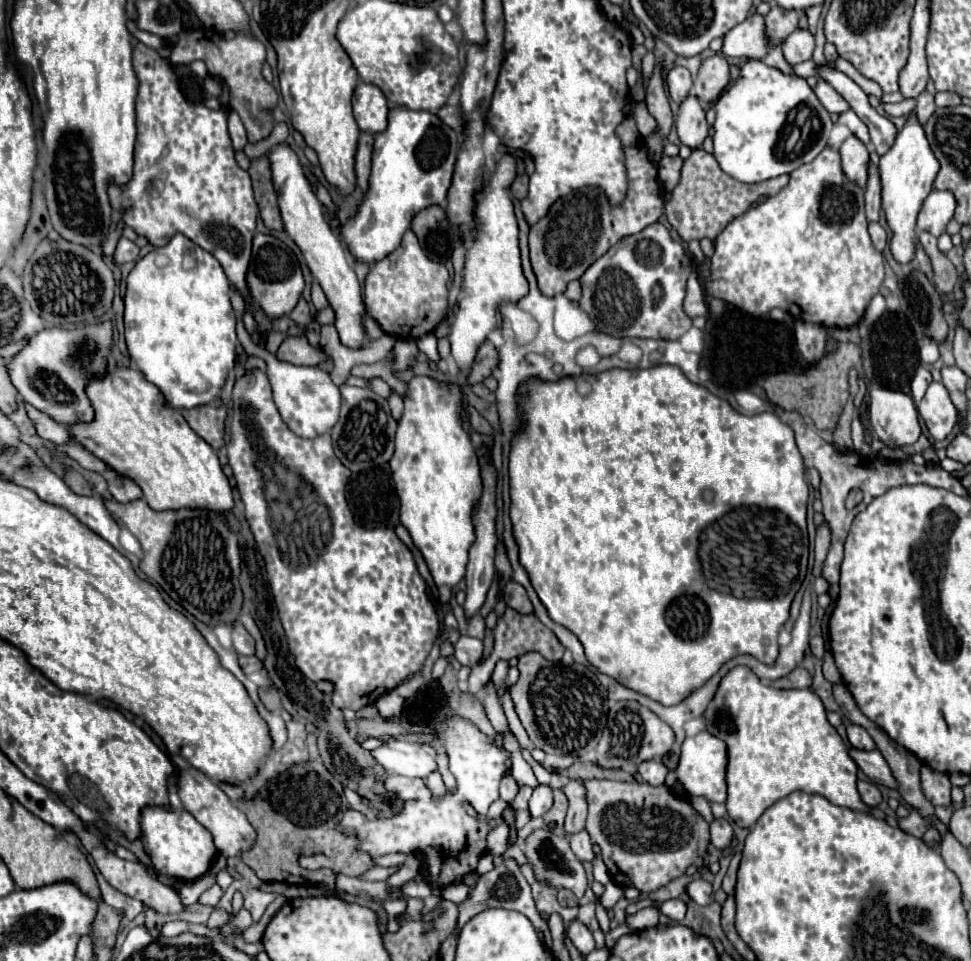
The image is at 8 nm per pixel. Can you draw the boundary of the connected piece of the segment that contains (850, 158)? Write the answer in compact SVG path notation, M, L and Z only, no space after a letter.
M850 136L840 148L840 158L842 158L844 176L850 182L864 188L868 178L868 160L870 160L866 146L860 144L860 140L856 140L854 136Z

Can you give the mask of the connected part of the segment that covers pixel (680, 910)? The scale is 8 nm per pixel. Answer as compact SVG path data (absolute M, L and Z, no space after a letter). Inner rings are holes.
M666 900L662 906L660 906L660 912L670 918L672 922L680 922L684 918L684 912L686 912L686 904L682 900Z

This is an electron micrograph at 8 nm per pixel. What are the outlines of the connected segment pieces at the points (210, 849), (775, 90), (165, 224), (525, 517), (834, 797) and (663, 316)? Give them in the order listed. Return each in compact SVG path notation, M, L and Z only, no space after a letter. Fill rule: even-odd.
M146 806L140 814L140 826L146 854L160 874L174 876L184 882L194 882L210 870L210 864L218 856L212 834L184 808Z
M750 60L742 66L740 78L730 84L728 90L714 104L716 122L714 122L714 158L718 160L720 168L738 182L762 182L768 178L776 178L780 174L790 174L792 170L800 168L802 164L812 162L822 148L826 146L828 134L832 130L832 120L826 108L816 100L816 94L800 76L784 76L780 70L766 66L760 60ZM798 104L812 108L822 122L820 140L808 148L808 152L800 158L778 158L778 138L786 124L788 112L794 110Z
M142 42L134 46L134 72L140 82L134 172L126 186L110 182L108 198L112 208L122 212L122 220L152 246L164 246L174 232L180 232L200 248L212 252L220 260L230 284L250 302L246 270L258 206L252 196L248 172L240 170L234 160L226 126L228 110L222 108L214 112L206 106L188 104L170 64Z
M670 364L646 370L612 368L588 374L586 380L584 374L566 376L556 382L528 378L520 384L518 398L518 416L522 426L512 436L508 468L512 500L510 520L518 544L518 558L550 618L576 634L584 646L588 662L626 688L664 706L682 702L684 696L688 696L694 688L700 688L726 660L736 654L750 654L764 660L764 664L772 664L778 652L778 632L788 620L792 598L806 576L808 564L808 484L804 480L804 462L796 448L792 428L780 422L774 412L754 416L738 414L726 400L714 396L704 386L690 382L680 368Z
M734 666L718 684L714 698L704 710L706 730L724 740L728 748L726 784L728 784L728 816L742 828L752 828L764 810L776 804L790 792L802 790L806 794L820 794L836 806L862 810L868 806L860 800L856 790L858 766L848 754L848 746L838 736L836 728L826 720L822 700L812 690L778 690L760 682L760 678L748 666Z
M656 222L614 244L582 274L580 306L596 322L596 328L610 336L668 336L668 340L676 340L692 326L692 320L682 310L690 272L692 262L684 248L670 238L666 226Z

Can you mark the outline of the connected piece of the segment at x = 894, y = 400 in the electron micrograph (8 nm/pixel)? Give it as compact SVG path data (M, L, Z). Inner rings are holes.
M880 386L870 390L870 424L888 448L912 446L922 432L912 398Z

